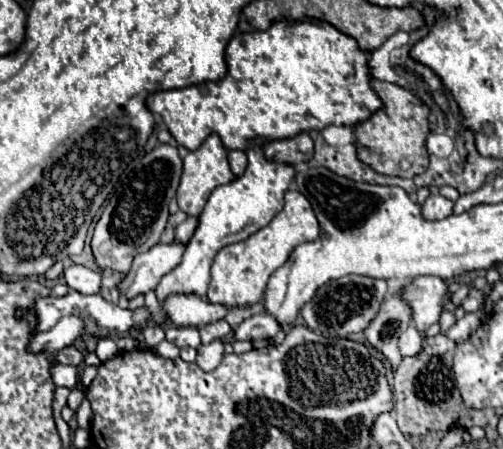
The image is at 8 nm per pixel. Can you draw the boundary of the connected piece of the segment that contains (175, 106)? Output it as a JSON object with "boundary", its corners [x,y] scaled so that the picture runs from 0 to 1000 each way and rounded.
{"boundary":[[[563,42],[547,47],[531,69],[467,78],[447,114],[451,167],[443,176],[408,180],[364,198],[312,203],[292,216],[296,247],[320,256],[348,314],[376,336],[392,332],[416,296],[431,296],[451,332],[487,336],[503,323],[586,305],[594,292],[638,292],[650,278],[702,283],[734,265],[750,243],[757,243],[753,216],[734,194],[734,118],[718,114],[702,82],[670,69],[662,56],[614,45],[579,51]]]}

